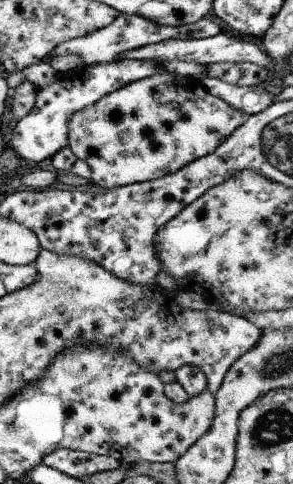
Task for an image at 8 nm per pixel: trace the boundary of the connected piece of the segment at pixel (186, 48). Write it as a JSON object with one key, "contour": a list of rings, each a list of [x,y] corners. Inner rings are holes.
{"contour":[[[220,32],[217,36],[204,39],[169,39],[160,43],[153,43],[142,46],[138,49],[125,51],[121,55],[122,59],[139,59],[142,61],[195,61],[204,65],[211,65],[217,62],[251,62],[259,66],[272,68],[272,60],[265,54],[264,50],[252,42],[233,38],[228,34]]]}

